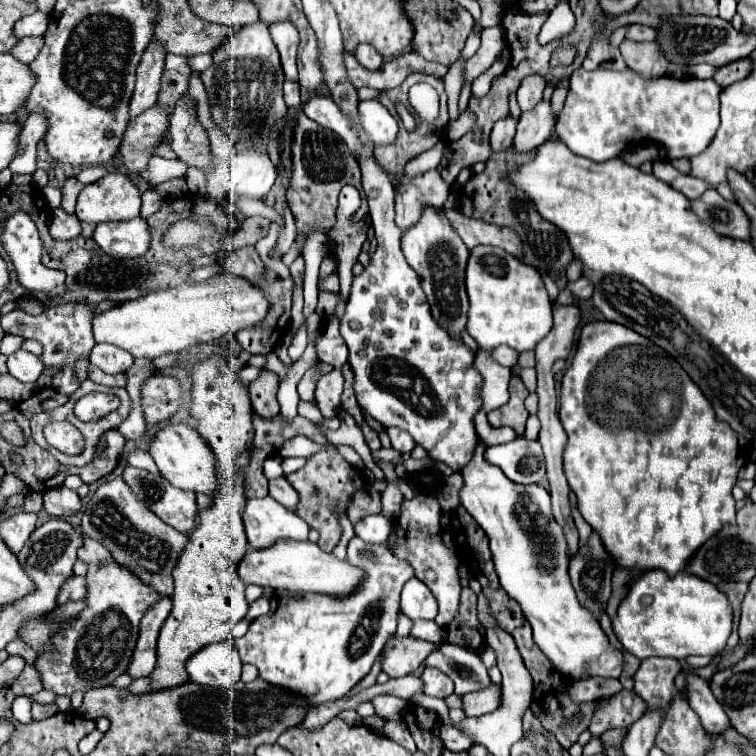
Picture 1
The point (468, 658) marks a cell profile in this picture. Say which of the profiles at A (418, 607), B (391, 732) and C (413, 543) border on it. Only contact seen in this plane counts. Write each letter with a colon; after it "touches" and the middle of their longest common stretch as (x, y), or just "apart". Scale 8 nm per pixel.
A: apart
B: apart
C: apart

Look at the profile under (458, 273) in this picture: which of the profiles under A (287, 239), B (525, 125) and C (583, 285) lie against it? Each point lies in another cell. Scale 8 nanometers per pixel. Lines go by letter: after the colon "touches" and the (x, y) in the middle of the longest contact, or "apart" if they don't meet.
A: apart
B: apart
C: apart

